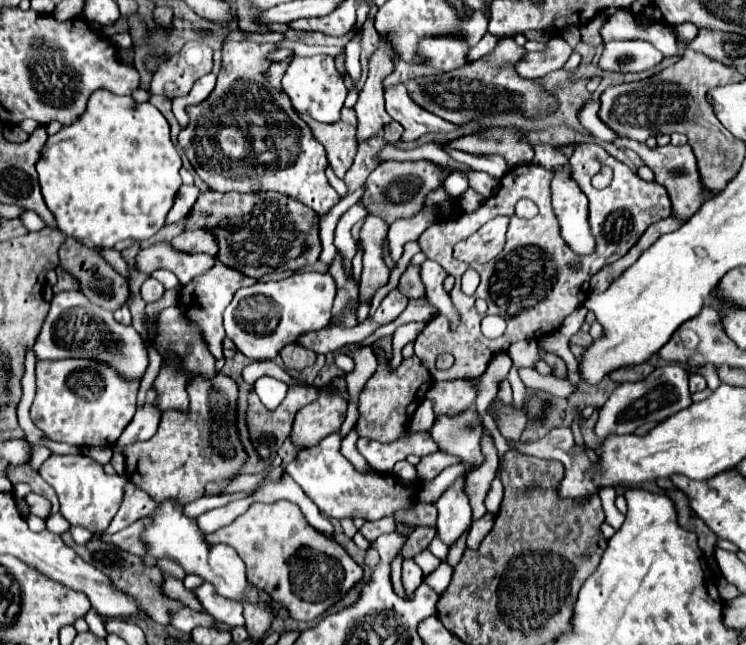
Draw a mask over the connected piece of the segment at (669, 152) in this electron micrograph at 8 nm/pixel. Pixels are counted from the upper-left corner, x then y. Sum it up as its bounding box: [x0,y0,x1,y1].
[616,139,710,219]

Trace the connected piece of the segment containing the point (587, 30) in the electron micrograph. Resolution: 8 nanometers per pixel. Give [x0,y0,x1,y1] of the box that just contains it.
[580,13,607,47]

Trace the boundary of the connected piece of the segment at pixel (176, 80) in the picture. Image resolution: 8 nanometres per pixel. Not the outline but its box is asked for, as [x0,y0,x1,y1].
[132,41,212,103]

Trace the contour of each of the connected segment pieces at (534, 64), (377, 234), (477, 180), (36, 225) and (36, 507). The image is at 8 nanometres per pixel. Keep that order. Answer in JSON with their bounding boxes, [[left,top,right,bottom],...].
[[514,37,572,79],[360,215,390,301],[464,171,498,197],[20,211,46,231],[24,493,50,519]]

